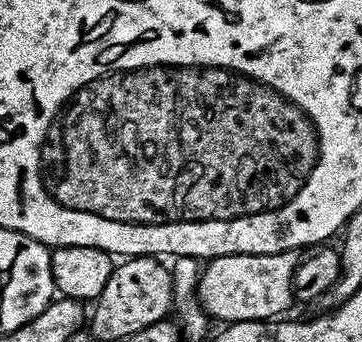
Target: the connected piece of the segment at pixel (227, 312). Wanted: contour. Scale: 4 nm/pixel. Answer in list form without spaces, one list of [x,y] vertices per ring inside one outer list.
[[[296,252],[214,256],[203,265],[198,281],[200,304],[213,321],[237,324],[239,320],[275,321],[294,304],[292,279],[300,267]]]

